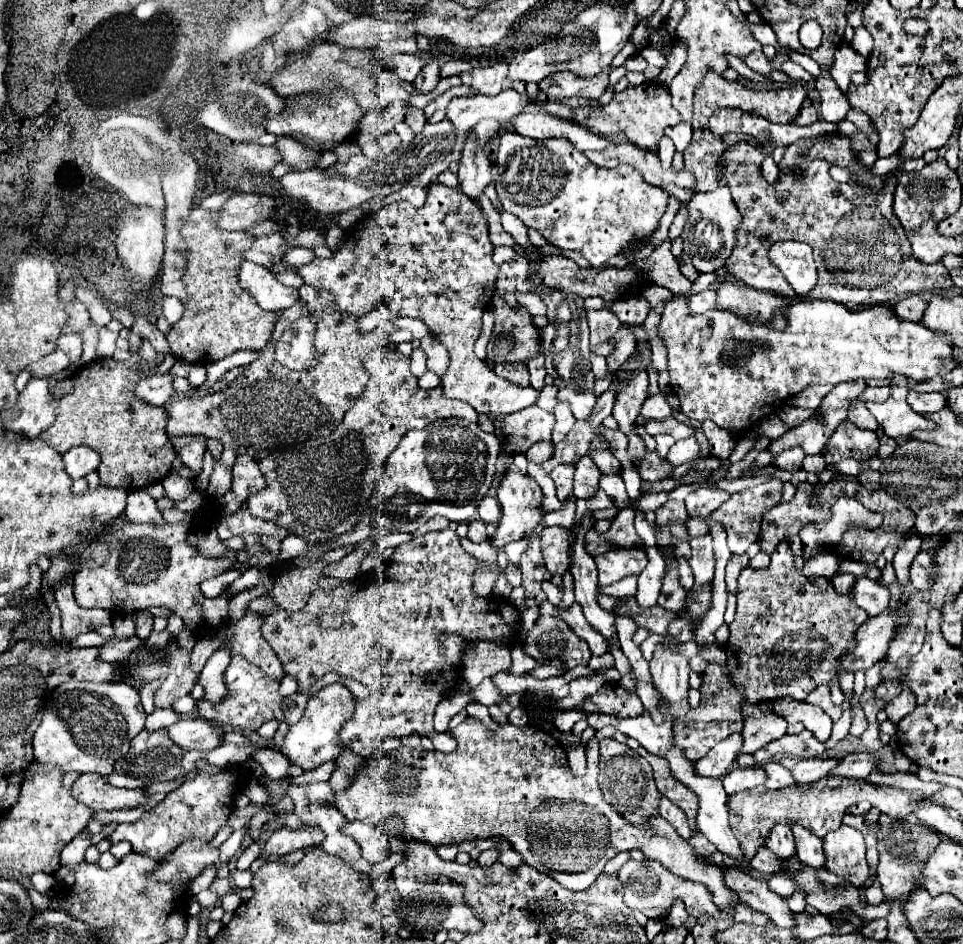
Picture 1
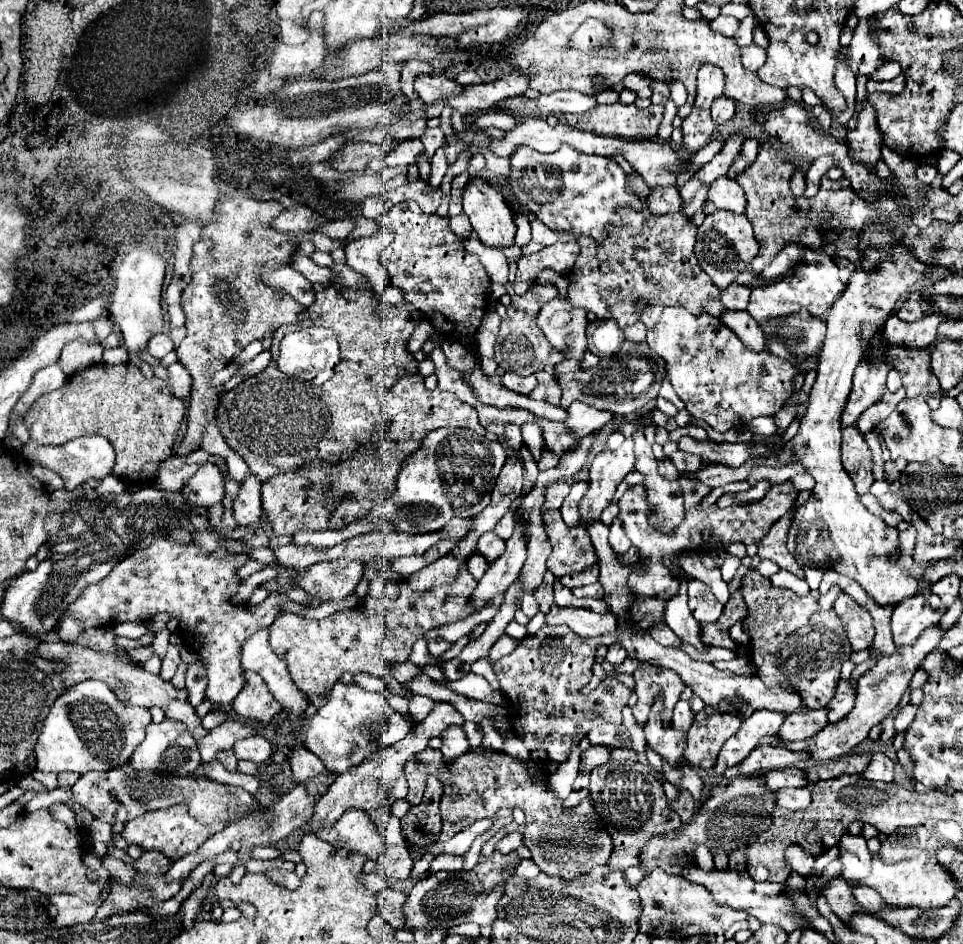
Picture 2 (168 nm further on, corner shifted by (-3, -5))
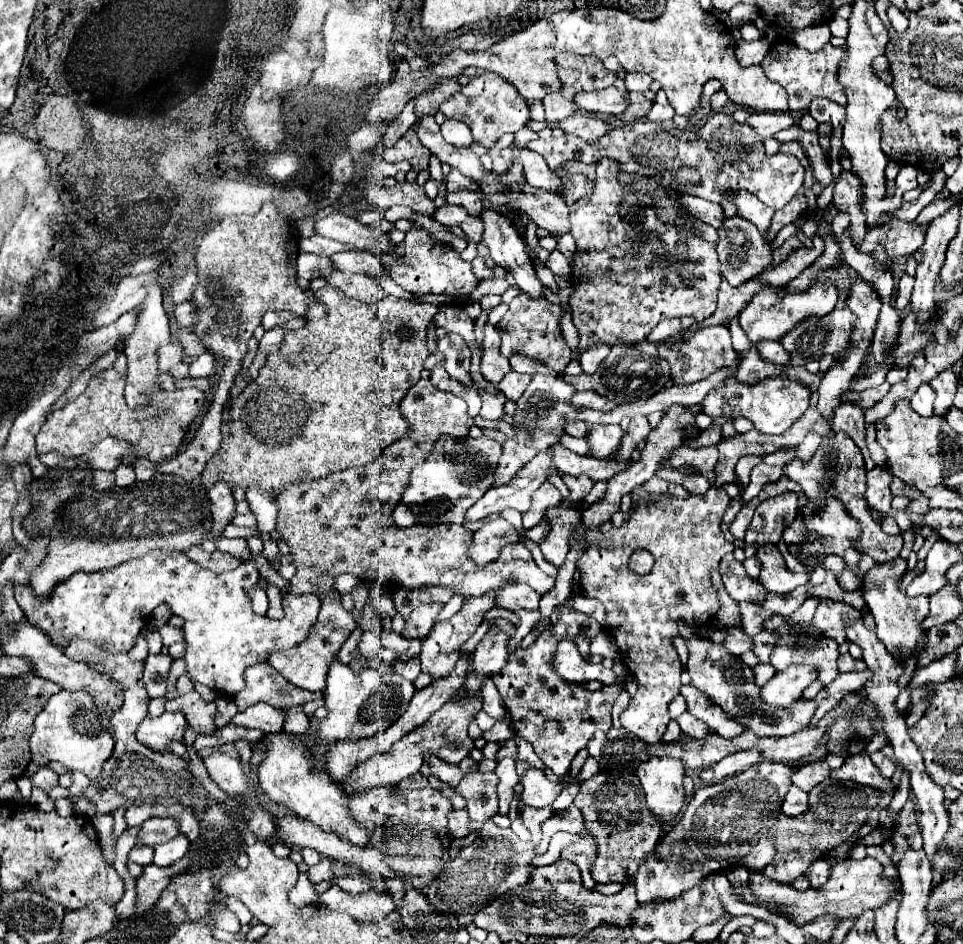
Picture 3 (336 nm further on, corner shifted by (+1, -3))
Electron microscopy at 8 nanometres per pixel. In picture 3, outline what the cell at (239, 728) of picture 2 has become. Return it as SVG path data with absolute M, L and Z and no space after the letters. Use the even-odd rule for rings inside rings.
M254 704L244 712L238 712L232 718L232 724L244 728L258 728L264 734L278 734L282 732L284 710L276 710L270 704Z

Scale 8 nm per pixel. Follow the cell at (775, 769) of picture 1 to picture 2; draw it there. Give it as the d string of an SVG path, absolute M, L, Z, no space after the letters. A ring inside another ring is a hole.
M780 788L778 806L786 810L804 810L810 804L810 788Z

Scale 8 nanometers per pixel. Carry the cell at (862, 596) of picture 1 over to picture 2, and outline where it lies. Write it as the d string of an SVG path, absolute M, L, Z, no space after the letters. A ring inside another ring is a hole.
M840 594L834 602L834 612L844 622L844 630L848 634L852 650L864 650L870 648L874 640L874 622L872 616L856 604L848 594Z

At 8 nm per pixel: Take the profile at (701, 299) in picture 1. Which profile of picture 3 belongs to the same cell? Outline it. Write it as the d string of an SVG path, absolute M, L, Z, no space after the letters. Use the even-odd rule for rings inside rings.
M758 340L754 346L760 352L760 356L772 364L786 364L790 360L788 352L778 340Z

